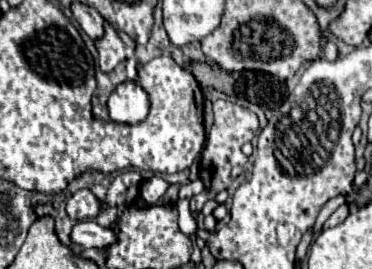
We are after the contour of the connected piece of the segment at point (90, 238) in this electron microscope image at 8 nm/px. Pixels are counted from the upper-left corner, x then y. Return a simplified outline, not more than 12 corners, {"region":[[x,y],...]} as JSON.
{"region":[[91,219],[77,221],[71,241],[105,249],[117,237]]}

